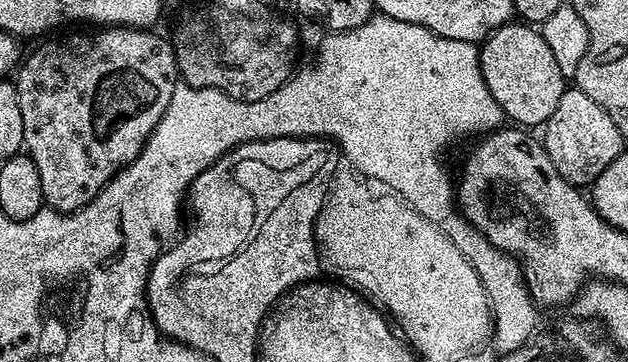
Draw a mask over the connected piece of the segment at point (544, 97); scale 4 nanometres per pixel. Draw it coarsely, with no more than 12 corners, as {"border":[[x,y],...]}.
{"border":[[513,21],[478,50],[486,89],[524,129],[547,123],[566,76]]}

